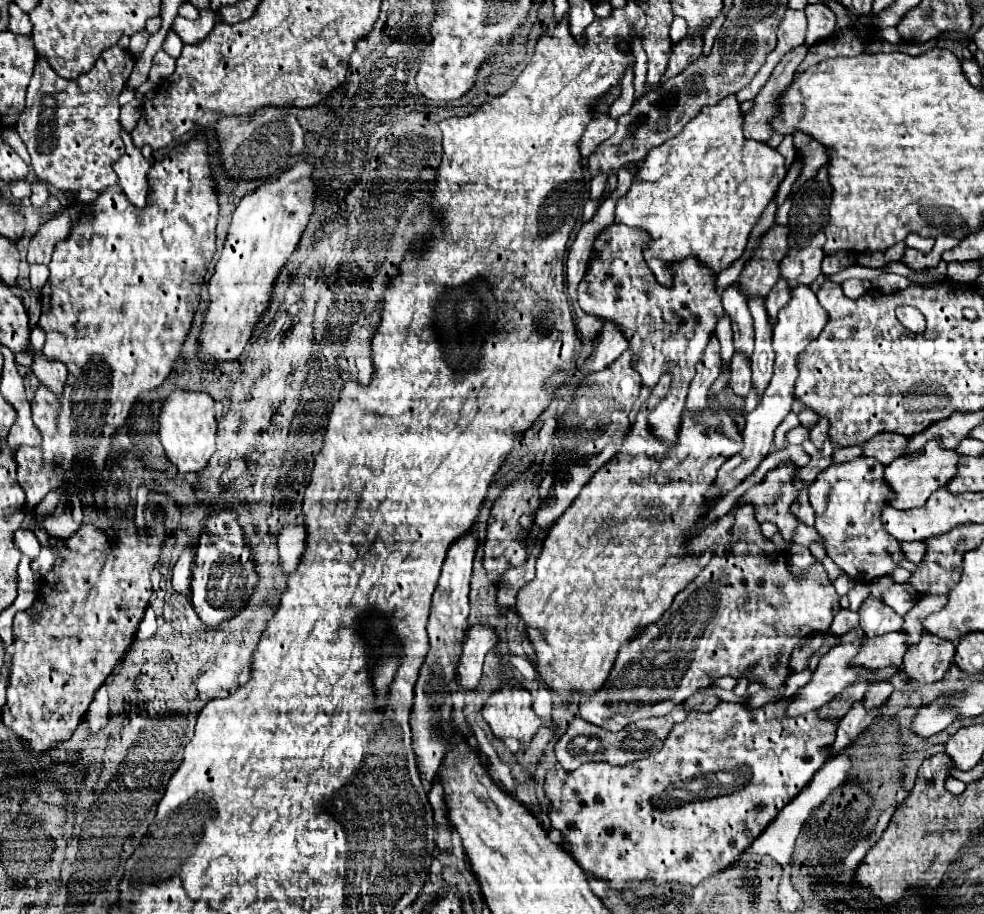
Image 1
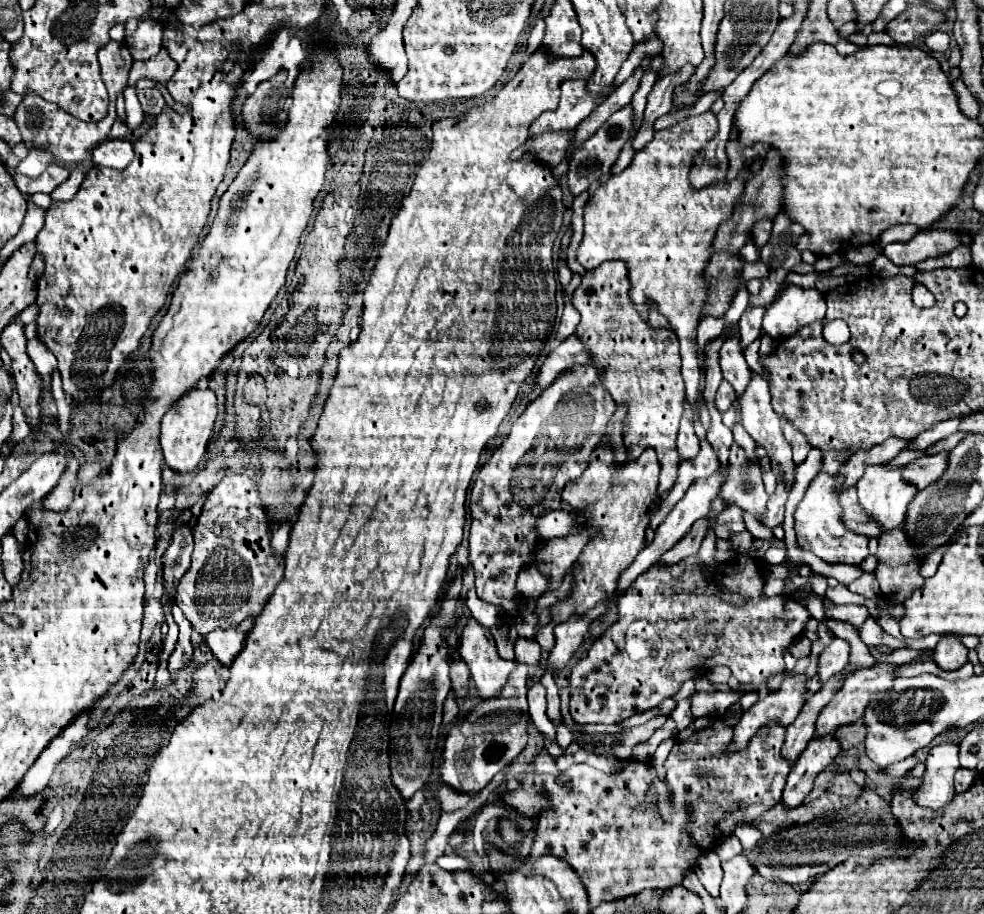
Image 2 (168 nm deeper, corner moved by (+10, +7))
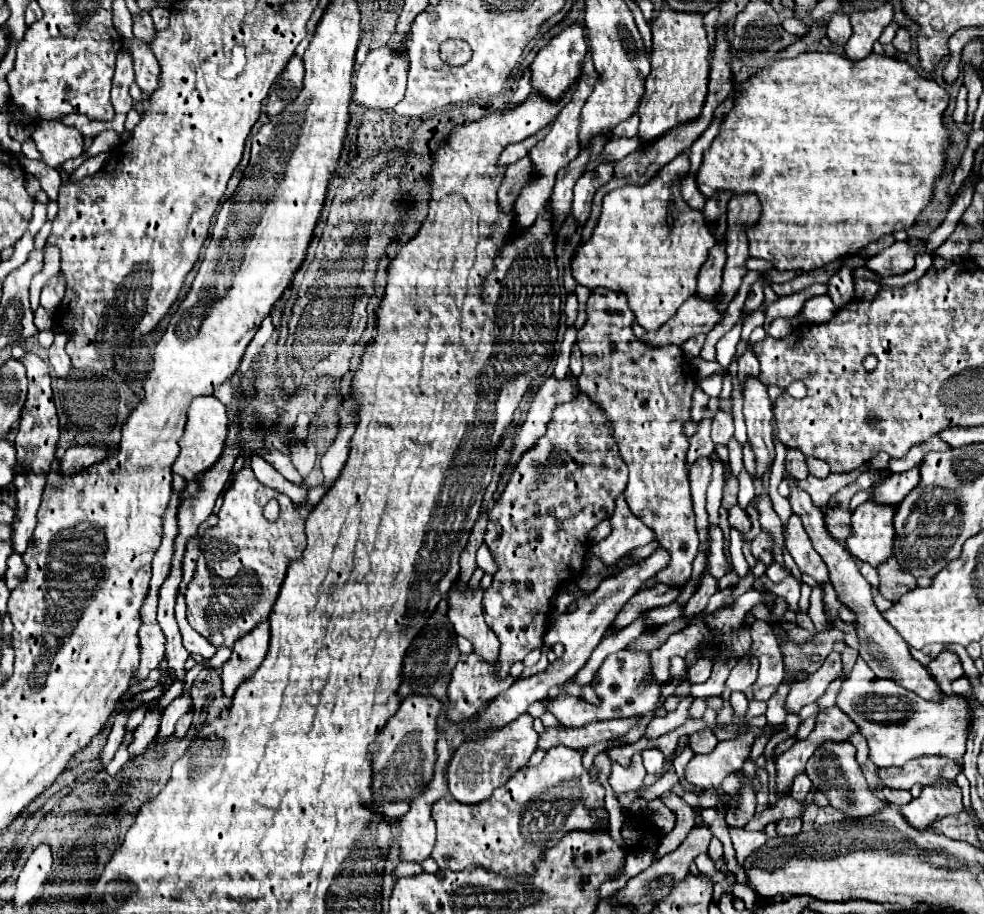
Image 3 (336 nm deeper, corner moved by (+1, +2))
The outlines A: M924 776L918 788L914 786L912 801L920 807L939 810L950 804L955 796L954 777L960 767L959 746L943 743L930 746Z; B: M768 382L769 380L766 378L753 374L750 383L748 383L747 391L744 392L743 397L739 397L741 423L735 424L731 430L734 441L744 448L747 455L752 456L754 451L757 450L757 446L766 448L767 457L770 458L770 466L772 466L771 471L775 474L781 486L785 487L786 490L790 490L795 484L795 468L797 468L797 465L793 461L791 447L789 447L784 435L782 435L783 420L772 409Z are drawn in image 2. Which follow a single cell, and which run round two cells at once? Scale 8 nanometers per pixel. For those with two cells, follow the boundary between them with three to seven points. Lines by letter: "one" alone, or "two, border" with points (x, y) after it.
A: one
B: two, border (741, 422), (744, 430), (757, 445)

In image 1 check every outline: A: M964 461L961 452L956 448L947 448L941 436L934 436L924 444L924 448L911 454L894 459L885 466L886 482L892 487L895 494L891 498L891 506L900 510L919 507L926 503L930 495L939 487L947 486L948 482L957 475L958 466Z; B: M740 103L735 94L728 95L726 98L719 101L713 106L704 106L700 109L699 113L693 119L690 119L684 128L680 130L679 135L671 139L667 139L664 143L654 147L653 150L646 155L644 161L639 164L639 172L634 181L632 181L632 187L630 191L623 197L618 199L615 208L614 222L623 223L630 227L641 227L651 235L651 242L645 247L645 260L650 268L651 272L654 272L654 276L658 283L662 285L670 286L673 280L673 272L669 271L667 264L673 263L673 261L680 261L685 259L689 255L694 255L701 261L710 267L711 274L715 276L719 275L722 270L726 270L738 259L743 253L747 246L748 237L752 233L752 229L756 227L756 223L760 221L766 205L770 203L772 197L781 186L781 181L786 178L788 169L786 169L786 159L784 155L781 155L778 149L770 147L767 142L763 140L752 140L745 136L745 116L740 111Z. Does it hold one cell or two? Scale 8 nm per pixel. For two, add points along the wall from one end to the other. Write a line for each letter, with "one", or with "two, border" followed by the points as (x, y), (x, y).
A: one
B: one

